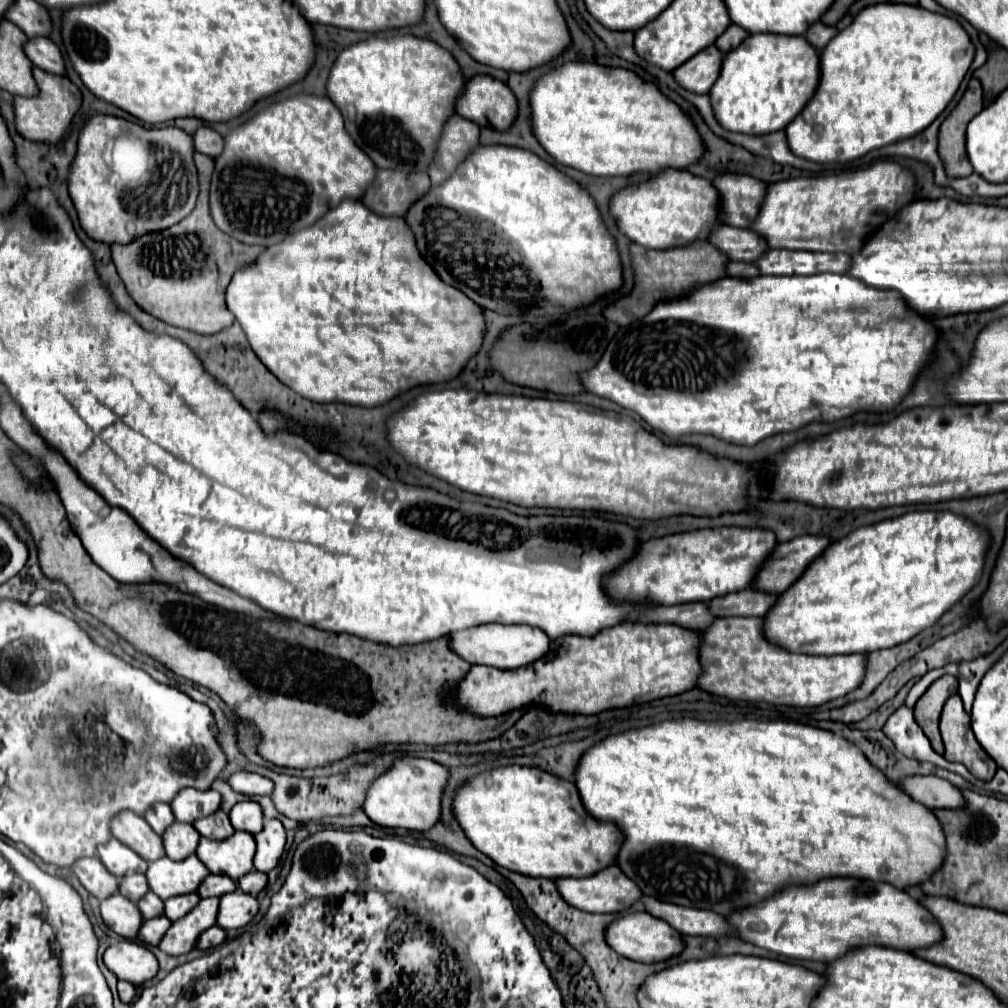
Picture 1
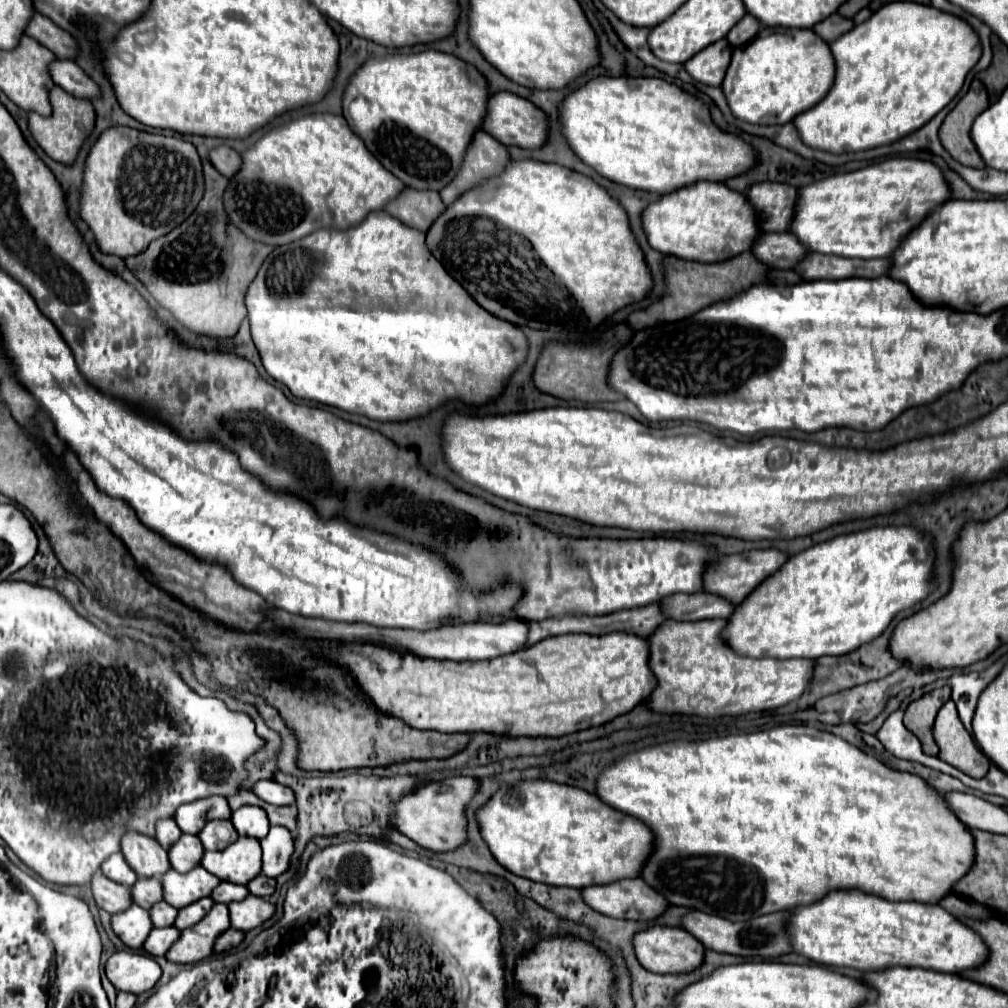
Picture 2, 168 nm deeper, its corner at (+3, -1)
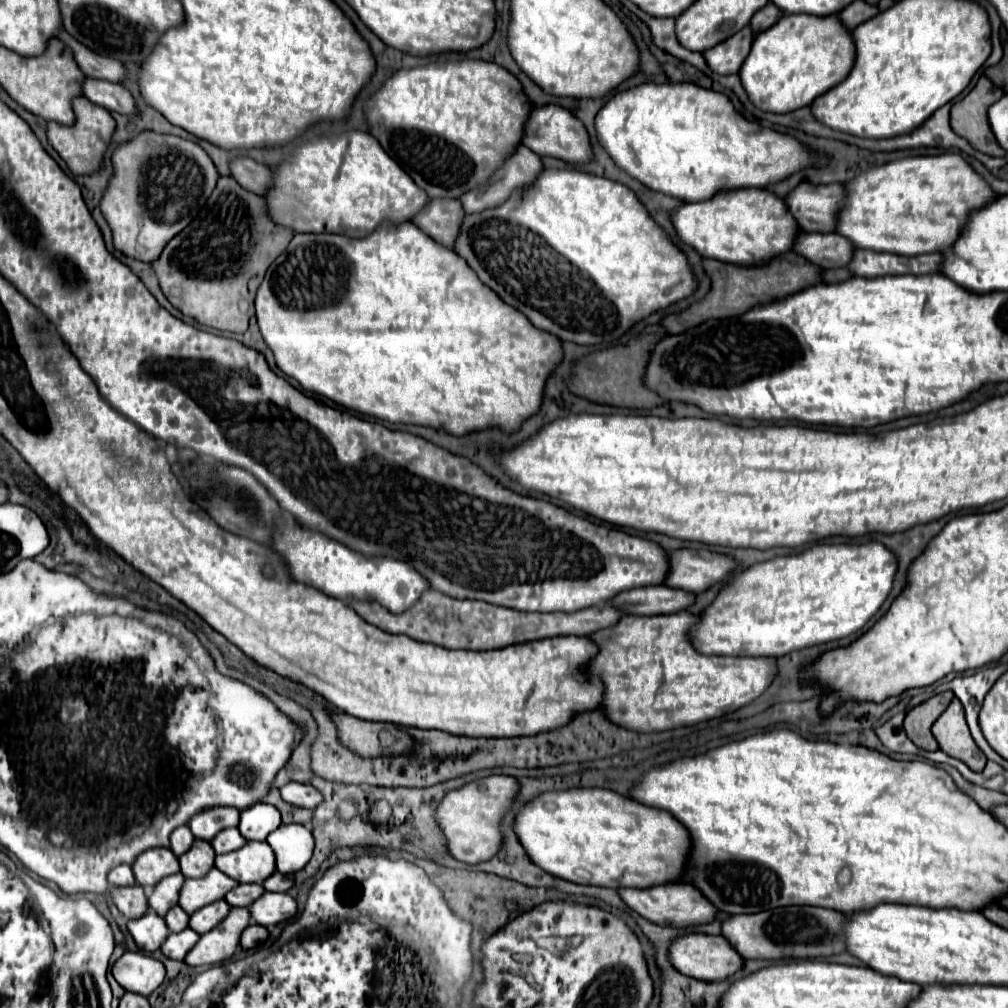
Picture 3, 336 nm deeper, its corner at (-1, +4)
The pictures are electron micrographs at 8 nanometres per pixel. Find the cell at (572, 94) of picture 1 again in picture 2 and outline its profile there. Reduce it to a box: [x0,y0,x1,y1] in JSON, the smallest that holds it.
[558,77,754,193]

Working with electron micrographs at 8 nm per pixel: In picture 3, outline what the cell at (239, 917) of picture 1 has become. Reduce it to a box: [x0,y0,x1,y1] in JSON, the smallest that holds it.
[250,892,298,926]

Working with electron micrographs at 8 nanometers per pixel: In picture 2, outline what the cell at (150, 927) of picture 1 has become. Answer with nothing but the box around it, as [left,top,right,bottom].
[144,925,180,955]

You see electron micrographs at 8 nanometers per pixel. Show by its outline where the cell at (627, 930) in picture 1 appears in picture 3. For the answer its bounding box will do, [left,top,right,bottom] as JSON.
[670,934,744,982]

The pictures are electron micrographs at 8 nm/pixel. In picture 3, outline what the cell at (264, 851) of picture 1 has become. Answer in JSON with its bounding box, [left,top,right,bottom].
[268,824,314,874]

